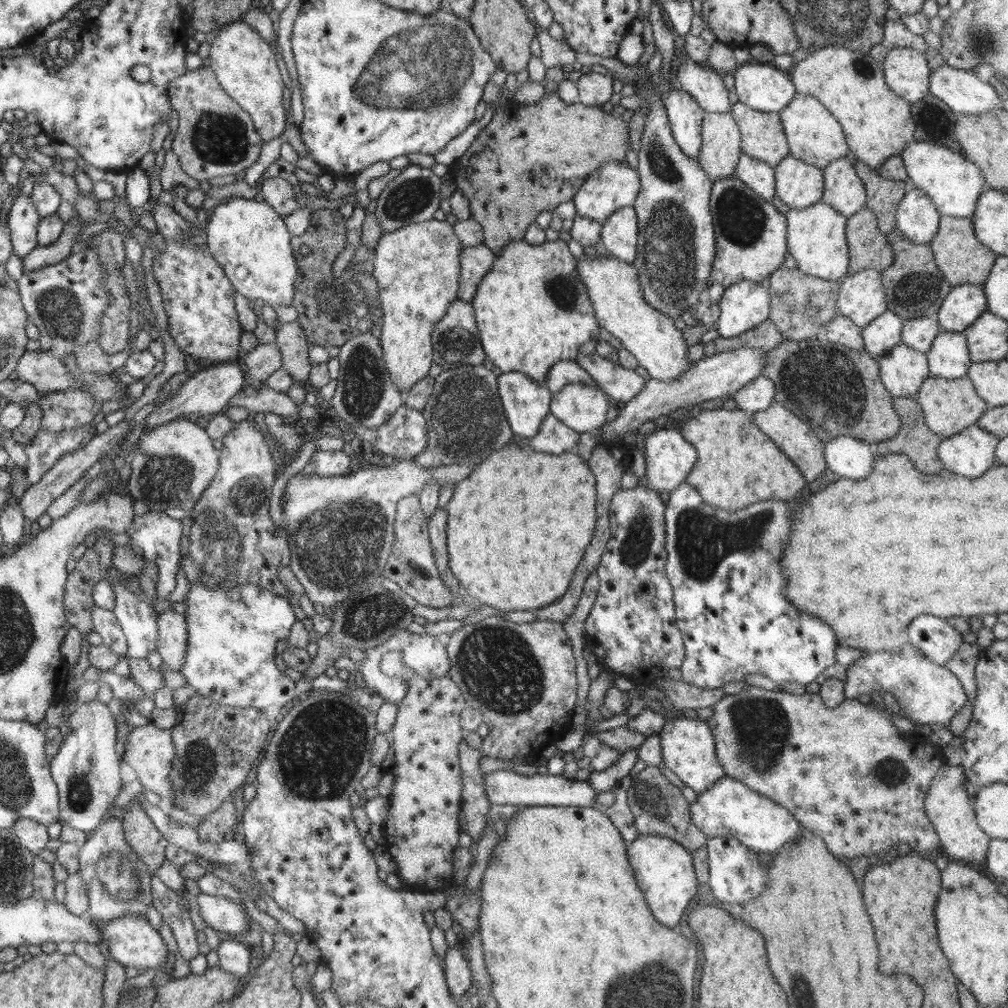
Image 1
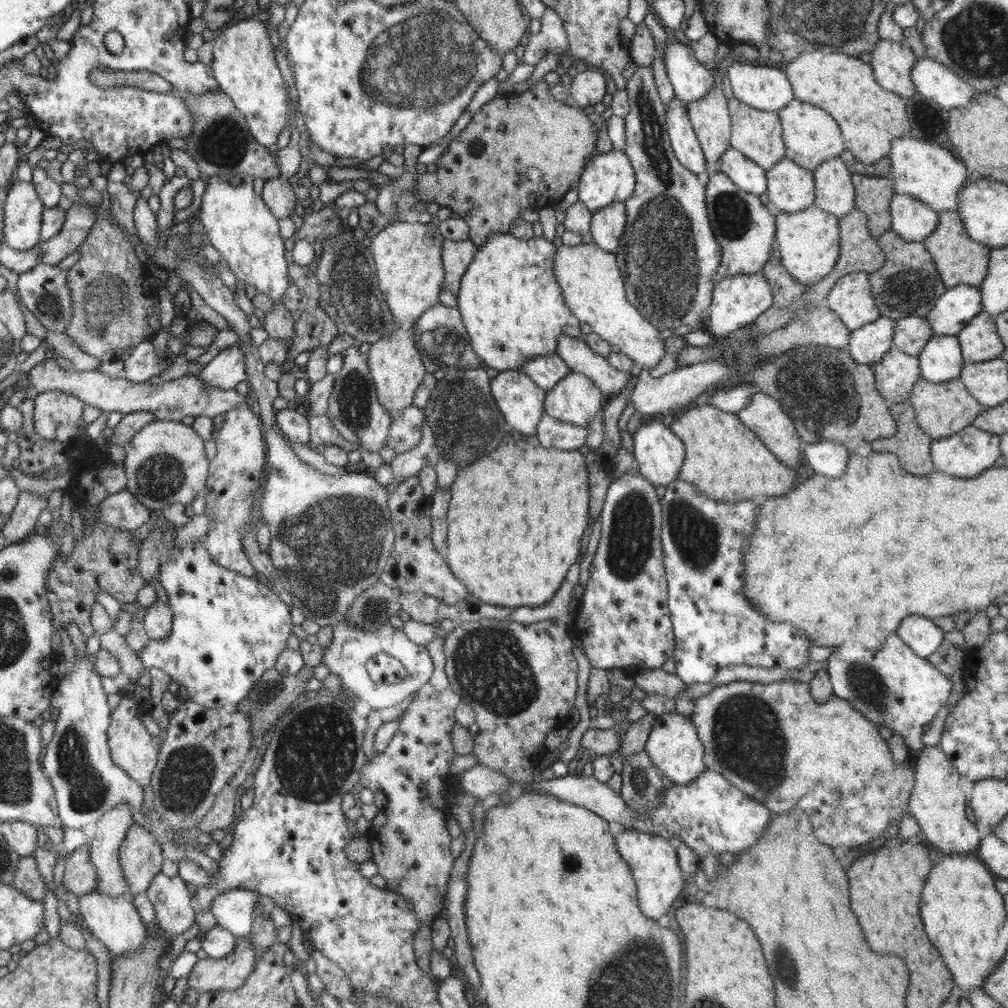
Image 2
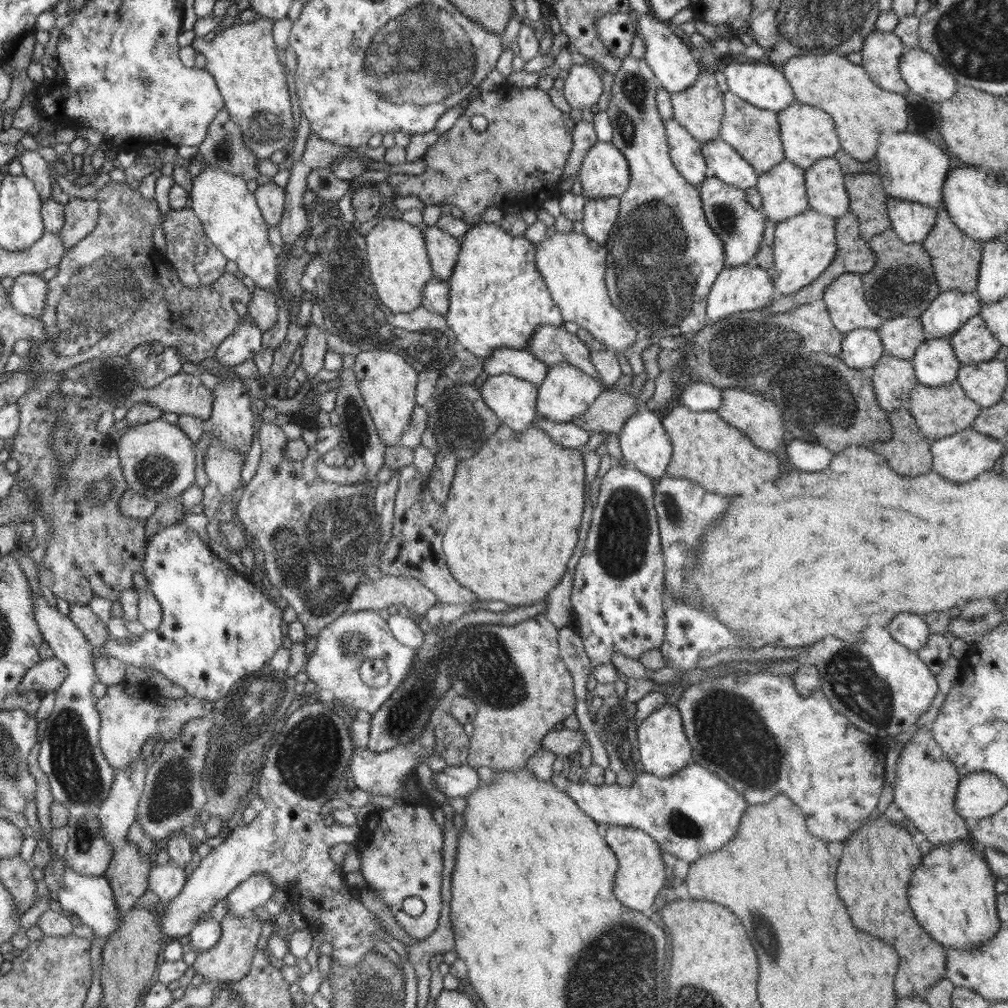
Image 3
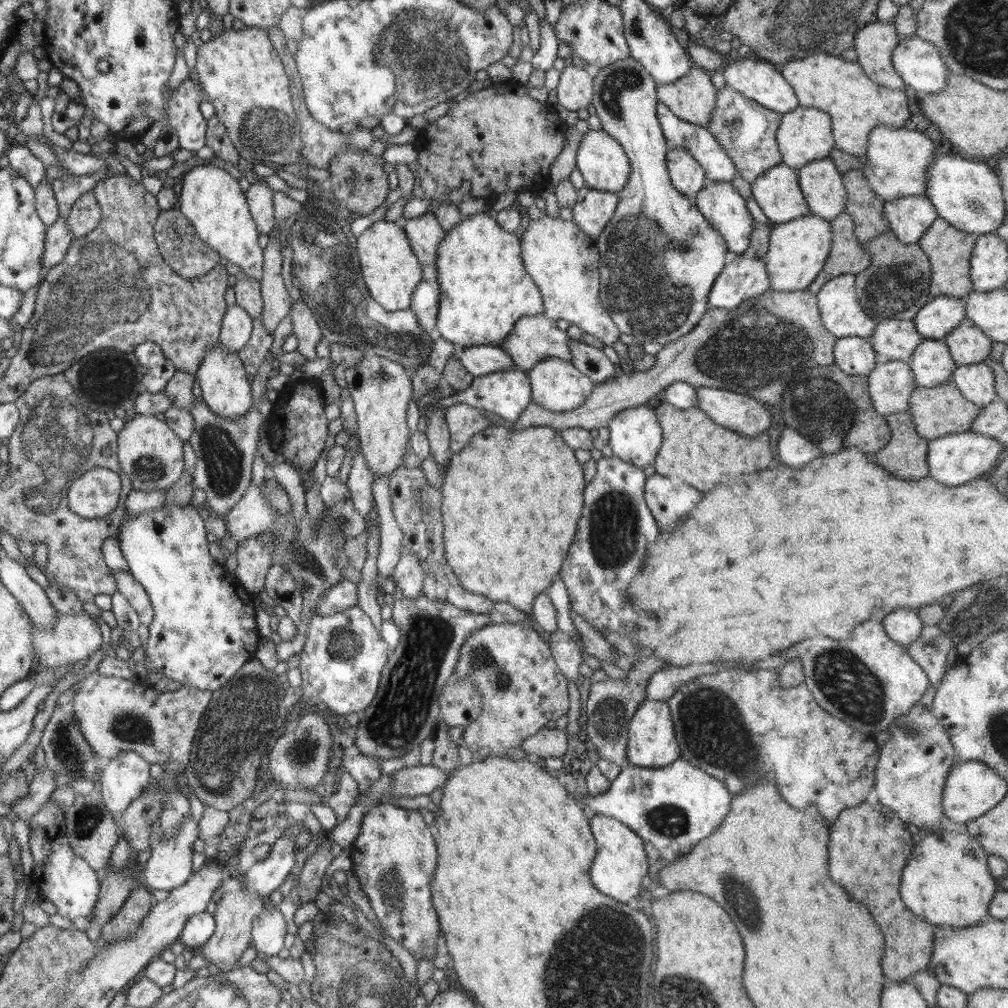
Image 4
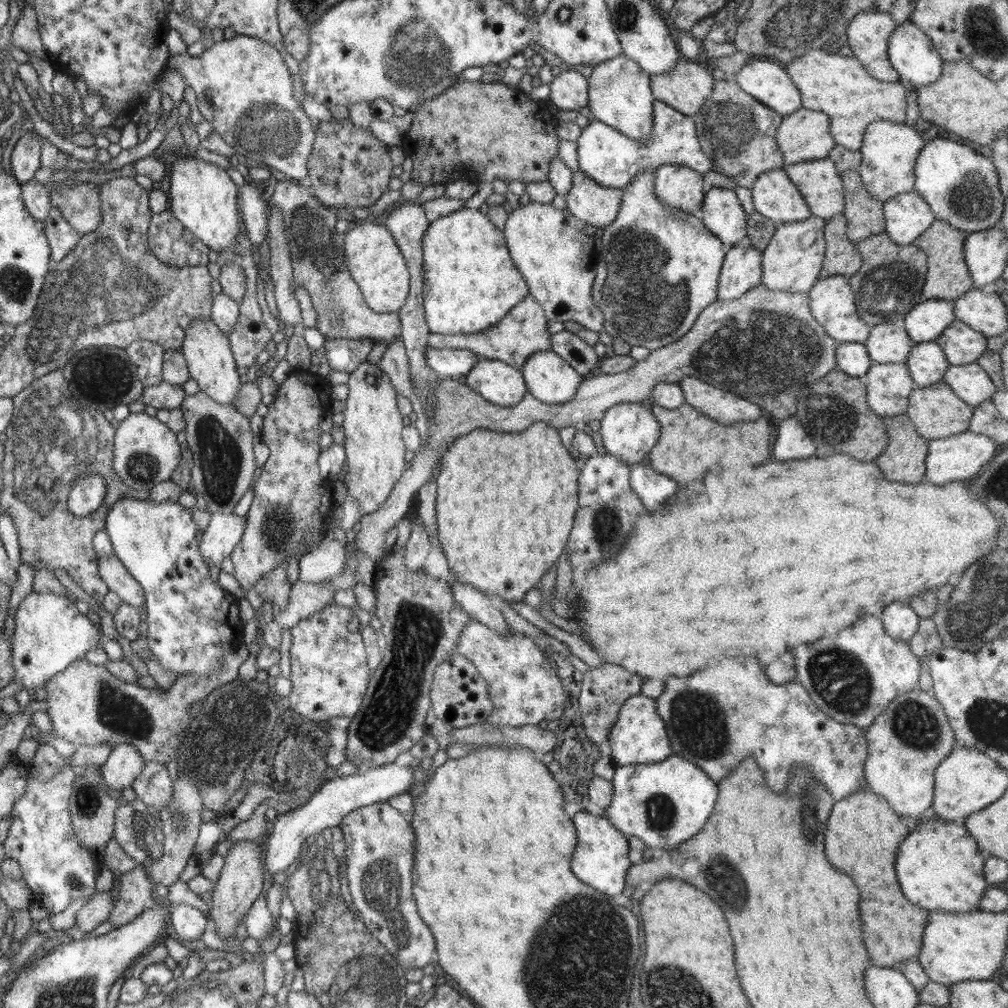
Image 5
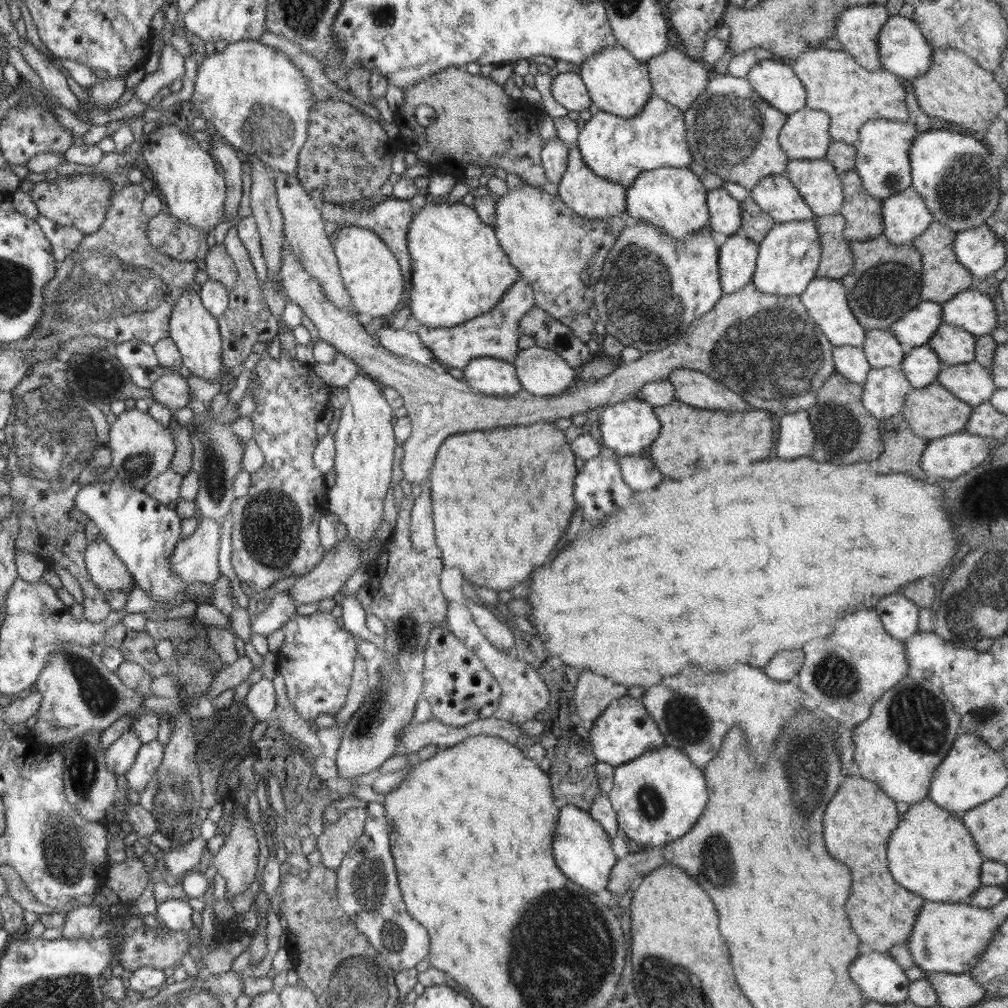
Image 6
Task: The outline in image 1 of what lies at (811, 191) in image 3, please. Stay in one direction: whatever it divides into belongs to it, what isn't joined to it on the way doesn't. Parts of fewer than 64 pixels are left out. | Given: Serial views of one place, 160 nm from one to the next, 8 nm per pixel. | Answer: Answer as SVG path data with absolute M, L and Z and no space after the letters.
M845 157L833 160L823 168L822 202L848 218L866 207L866 189L854 165Z

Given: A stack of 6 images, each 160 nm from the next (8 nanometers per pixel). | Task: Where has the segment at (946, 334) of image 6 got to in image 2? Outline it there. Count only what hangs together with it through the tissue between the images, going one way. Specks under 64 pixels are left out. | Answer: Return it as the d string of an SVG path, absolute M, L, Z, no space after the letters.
M982 310L957 334L964 363L998 358L1005 350L991 313Z

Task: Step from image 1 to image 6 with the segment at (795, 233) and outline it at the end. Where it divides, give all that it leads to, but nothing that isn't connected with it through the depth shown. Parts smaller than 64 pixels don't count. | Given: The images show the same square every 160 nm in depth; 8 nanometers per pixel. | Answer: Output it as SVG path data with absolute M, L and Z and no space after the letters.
M815 219L774 222L774 226L759 244L755 271L751 278L760 292L780 296L799 295L804 292L810 281L816 278L816 269L822 253Z

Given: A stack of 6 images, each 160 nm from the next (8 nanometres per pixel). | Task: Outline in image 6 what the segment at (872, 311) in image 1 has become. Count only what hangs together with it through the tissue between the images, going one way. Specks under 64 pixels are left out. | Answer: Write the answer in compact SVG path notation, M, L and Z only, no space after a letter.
M816 277L810 281L810 284L808 284L802 294L799 294L799 297L806 307L807 313L815 320L820 330L833 344L833 347L863 347L868 331L862 328L862 325L850 310L841 279Z

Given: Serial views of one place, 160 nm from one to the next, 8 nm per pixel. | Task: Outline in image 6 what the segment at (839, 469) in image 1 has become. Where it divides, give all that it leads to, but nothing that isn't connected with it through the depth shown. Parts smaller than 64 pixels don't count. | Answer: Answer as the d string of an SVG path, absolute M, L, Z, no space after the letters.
M807 411L784 415L778 422L778 446L776 456L786 460L808 457L815 447L815 434Z

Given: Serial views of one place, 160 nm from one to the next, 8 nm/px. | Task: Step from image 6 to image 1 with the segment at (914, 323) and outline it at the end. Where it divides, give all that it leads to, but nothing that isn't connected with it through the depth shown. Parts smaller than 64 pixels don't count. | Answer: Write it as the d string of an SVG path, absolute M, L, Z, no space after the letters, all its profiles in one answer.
M963 284L951 287L939 308L937 321L944 331L963 332L986 310L982 287Z

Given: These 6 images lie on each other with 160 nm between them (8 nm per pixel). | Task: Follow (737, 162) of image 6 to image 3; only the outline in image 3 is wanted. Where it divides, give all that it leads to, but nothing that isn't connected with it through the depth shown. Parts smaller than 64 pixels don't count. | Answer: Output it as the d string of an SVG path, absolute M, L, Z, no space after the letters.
M732 92L724 93L724 122L721 124L720 139L744 157L758 173L768 172L772 167L785 160L779 132L779 120L776 112L764 111Z

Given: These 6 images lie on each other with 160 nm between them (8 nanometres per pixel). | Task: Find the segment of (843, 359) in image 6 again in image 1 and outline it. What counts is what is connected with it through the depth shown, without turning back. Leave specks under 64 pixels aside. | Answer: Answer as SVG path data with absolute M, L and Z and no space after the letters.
M891 310L877 316L862 328L864 351L877 359L901 342L902 321Z

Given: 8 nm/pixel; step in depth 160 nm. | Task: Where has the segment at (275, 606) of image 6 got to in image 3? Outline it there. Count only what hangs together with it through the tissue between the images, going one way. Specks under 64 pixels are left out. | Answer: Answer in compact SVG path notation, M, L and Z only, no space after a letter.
M382 576L370 583L360 582L349 598L348 611L374 611L389 606L406 606L410 615L425 617L437 598L426 586L406 576Z

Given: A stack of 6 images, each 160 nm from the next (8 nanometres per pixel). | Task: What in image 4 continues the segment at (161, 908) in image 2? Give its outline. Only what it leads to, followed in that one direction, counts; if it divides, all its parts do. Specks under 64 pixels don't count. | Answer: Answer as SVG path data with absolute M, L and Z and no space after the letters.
M190 813L170 842L152 844L150 858L144 864L145 883L150 890L170 892L193 875L192 854L197 839L199 826Z

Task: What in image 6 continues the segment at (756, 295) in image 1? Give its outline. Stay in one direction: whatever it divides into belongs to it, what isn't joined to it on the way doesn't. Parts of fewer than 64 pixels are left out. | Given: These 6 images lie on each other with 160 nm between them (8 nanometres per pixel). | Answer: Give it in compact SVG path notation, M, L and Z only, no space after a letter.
M740 232L731 234L719 247L719 279L723 294L738 292L753 277L759 244Z

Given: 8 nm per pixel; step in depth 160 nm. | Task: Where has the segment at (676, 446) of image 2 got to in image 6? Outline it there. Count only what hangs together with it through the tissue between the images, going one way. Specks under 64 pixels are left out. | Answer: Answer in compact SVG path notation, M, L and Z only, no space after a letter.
M639 397L628 398L625 402L605 407L602 417L598 420L603 438L603 445L616 451L618 456L640 455L659 436L661 422L653 411L653 406Z

